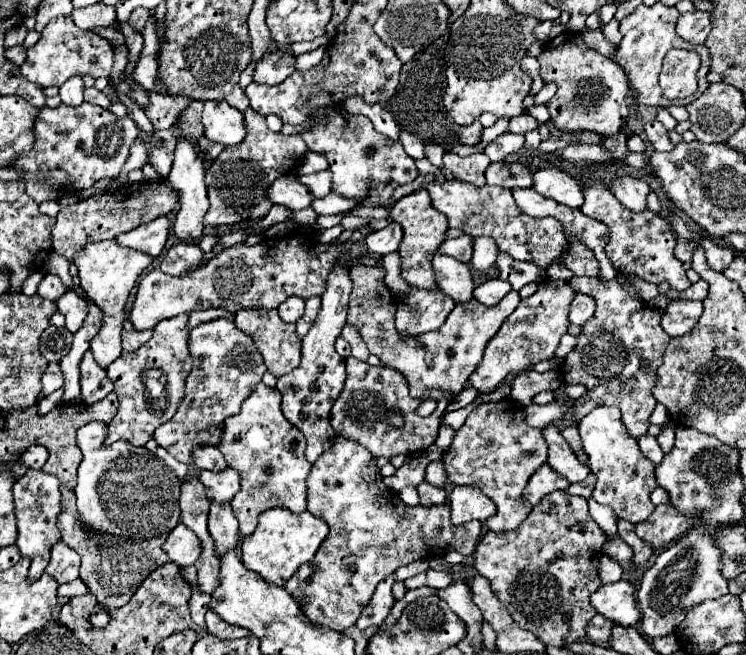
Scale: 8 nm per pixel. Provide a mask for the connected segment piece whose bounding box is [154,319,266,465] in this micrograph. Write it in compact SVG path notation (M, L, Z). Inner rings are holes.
M228 319L208 321L190 329L188 349L194 367L188 375L184 389L186 393L178 405L178 413L168 423L162 423L154 433L156 443L186 465L192 463L190 451L196 445L220 443L224 419L240 413L242 401L252 393L252 389L262 381L262 375L266 373L266 365L252 339L236 329L236 325Z

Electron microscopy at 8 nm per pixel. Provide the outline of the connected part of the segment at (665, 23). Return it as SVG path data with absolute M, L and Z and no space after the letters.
M658 1L652 7L640 5L634 13L630 13L628 17L624 17L620 21L620 33L622 33L623 38L618 46L618 51L616 51L616 61L626 71L628 79L630 79L630 89L636 95L638 103L654 105L654 107L668 107L668 105L676 105L676 103L678 105L688 105L692 101L688 97L682 99L682 101L668 101L668 99L662 97L662 91L660 91L660 85L658 85L658 73L660 73L660 67L662 67L662 59L666 57L666 53L670 49L688 49L688 51L698 53L702 57L702 67L698 71L704 71L704 73L710 71L708 49L704 45L692 45L692 43L682 41L674 31L676 19L678 19L676 7L666 7Z

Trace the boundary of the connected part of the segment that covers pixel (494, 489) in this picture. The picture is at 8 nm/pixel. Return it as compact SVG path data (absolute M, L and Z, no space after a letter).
M504 399L498 403L480 403L468 415L464 425L454 431L452 445L444 451L442 461L446 465L448 479L454 485L474 485L494 501L498 513L486 521L490 531L514 531L532 509L522 491L536 469L546 463L546 453L548 445L542 429L526 425L522 407L510 399Z

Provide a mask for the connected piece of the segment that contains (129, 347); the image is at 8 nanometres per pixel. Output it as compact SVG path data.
M126 321L124 323L124 337L122 337L122 349L128 353L128 351L134 351L138 349L140 345L144 345L148 339L150 339L152 331L134 331L132 323Z

